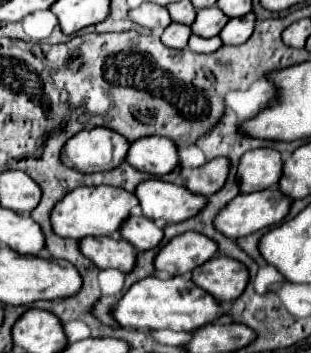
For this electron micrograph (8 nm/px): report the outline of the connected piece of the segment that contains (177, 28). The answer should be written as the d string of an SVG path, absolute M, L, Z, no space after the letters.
M170 23L162 33L162 43L170 49L184 49L188 45L190 35L192 35L190 27L182 23Z

